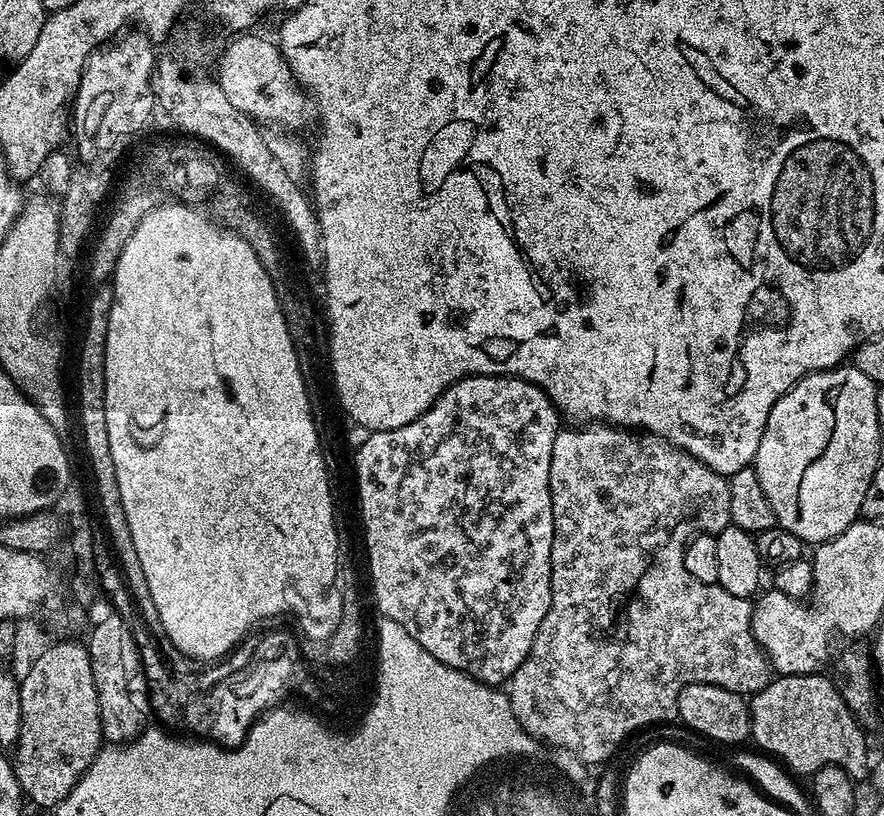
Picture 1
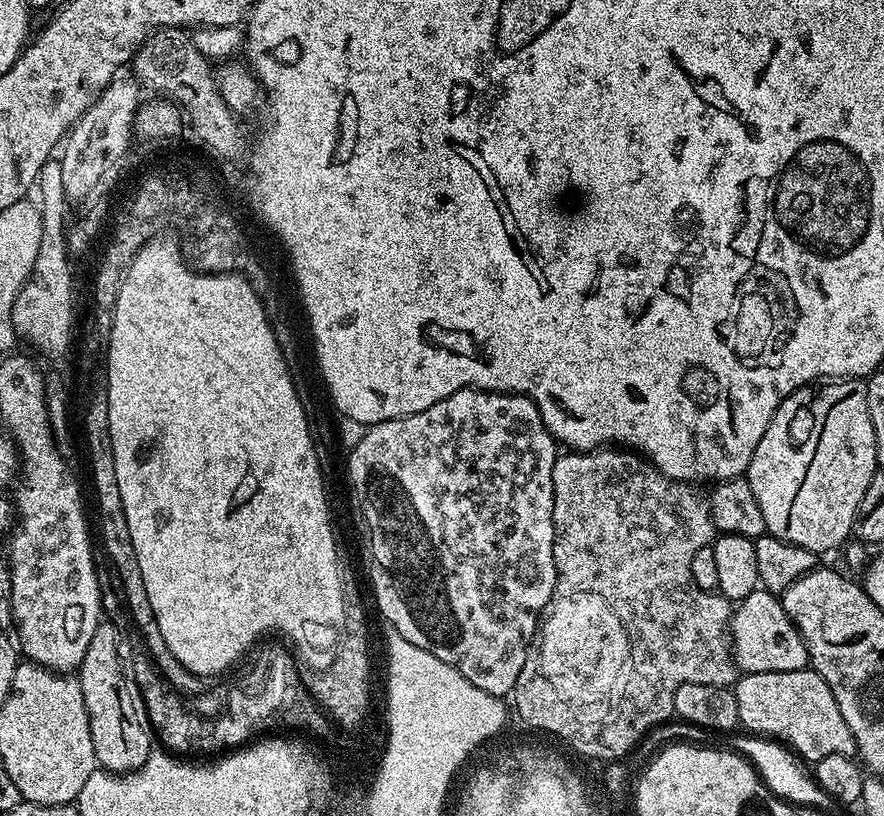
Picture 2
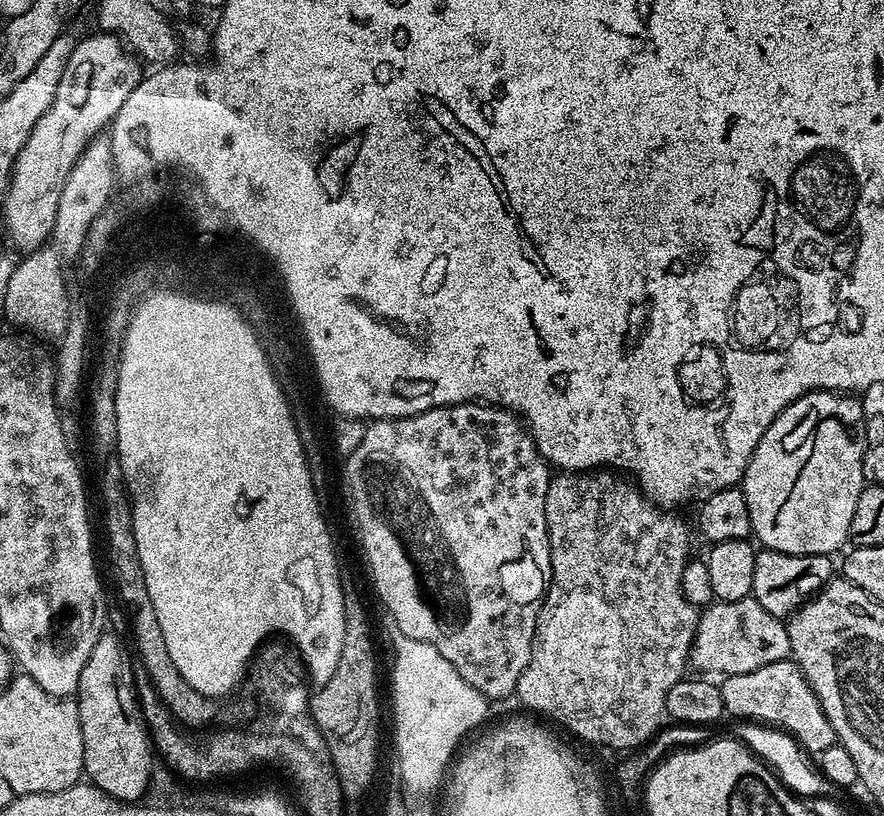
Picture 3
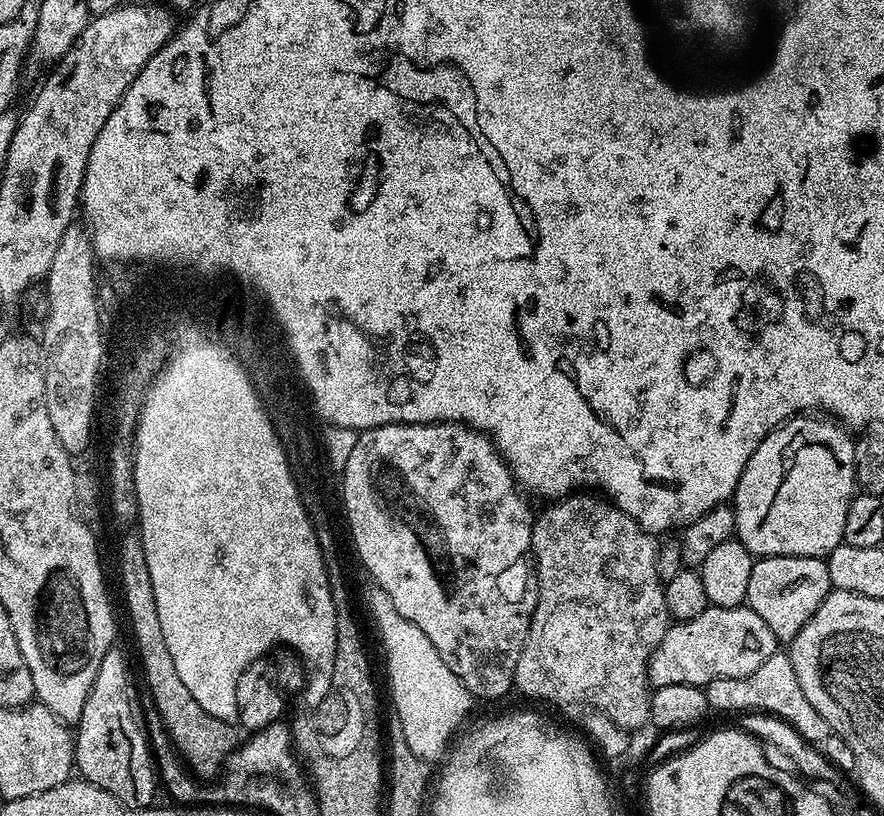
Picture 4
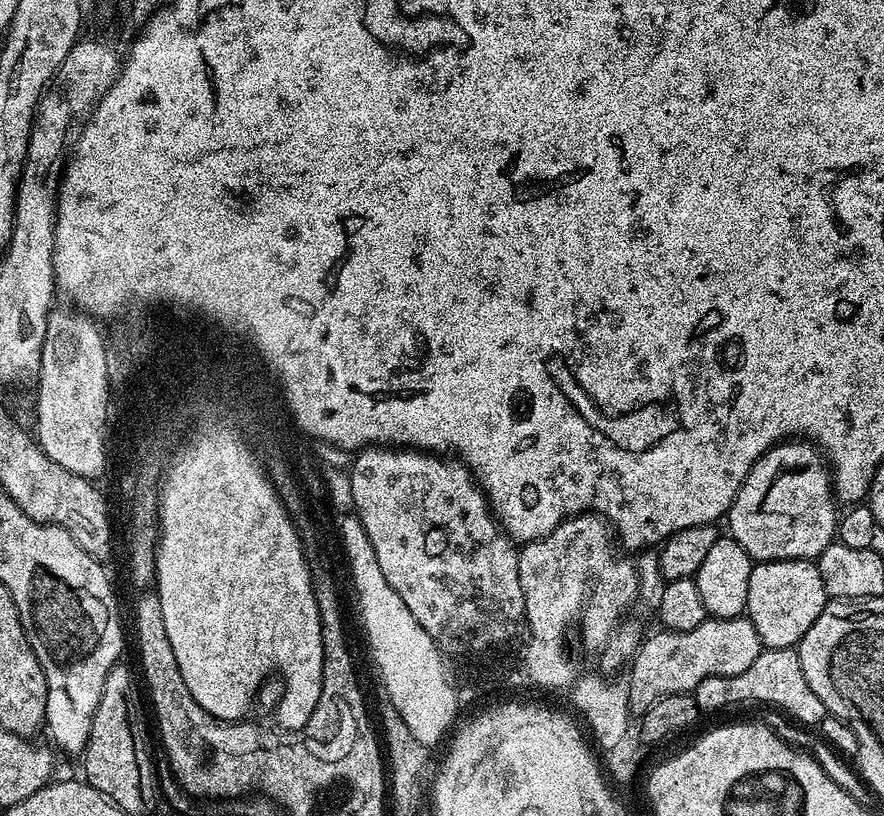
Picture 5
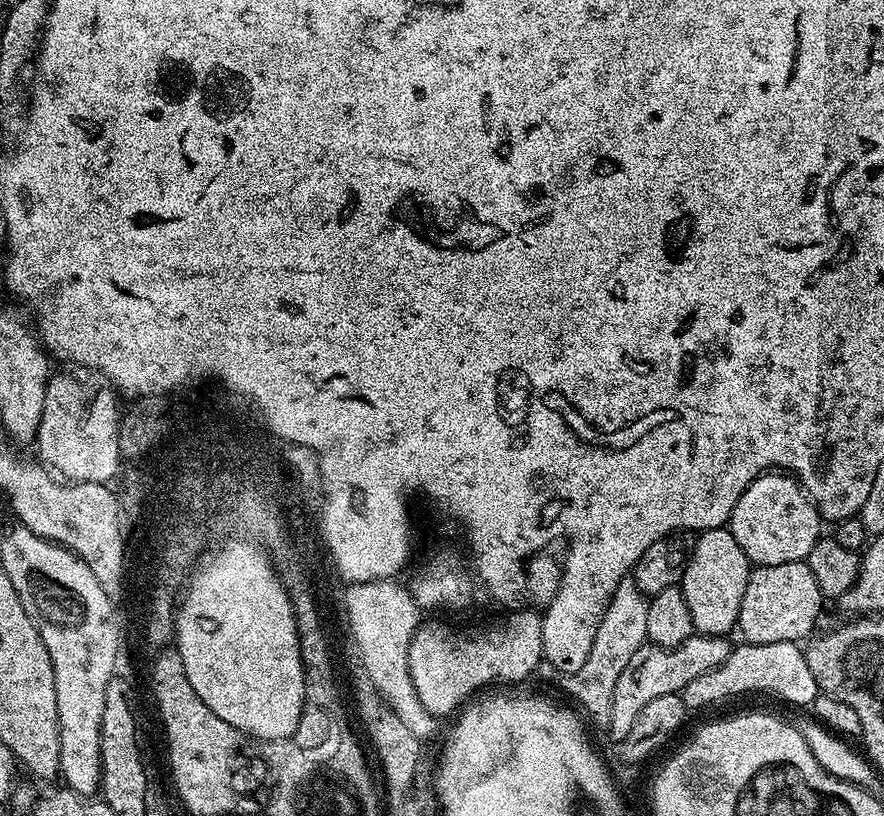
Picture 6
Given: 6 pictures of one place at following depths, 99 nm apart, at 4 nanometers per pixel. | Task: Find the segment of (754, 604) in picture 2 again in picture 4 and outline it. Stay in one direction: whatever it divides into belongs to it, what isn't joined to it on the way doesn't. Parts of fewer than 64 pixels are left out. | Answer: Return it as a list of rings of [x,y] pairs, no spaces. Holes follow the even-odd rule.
[[[710,606],[698,618],[673,623],[658,642],[658,650],[648,663],[648,683],[653,689],[689,684],[704,688],[722,678],[742,678],[754,674],[766,658],[777,655],[778,641],[774,630],[747,606],[717,608]]]

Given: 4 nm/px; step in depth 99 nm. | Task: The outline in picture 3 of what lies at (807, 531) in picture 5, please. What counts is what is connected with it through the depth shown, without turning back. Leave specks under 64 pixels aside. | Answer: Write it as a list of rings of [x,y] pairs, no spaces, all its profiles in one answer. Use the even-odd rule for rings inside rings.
[[[818,391],[807,392],[802,398],[790,402],[790,406],[786,406],[786,410],[782,410],[778,414],[778,418],[774,418],[774,422],[770,422],[766,434],[762,434],[762,438],[758,442],[758,446],[754,450],[750,462],[746,466],[742,481],[744,497],[746,498],[746,510],[750,510],[752,536],[755,543],[761,549],[769,552],[790,554],[791,556],[826,556],[836,554],[836,551],[843,544],[847,545],[849,543],[848,531],[850,530],[850,518],[854,518],[854,510],[858,507],[858,494],[862,494],[866,483],[863,474],[863,454],[867,438],[865,419],[866,415],[861,401],[855,395]]]

